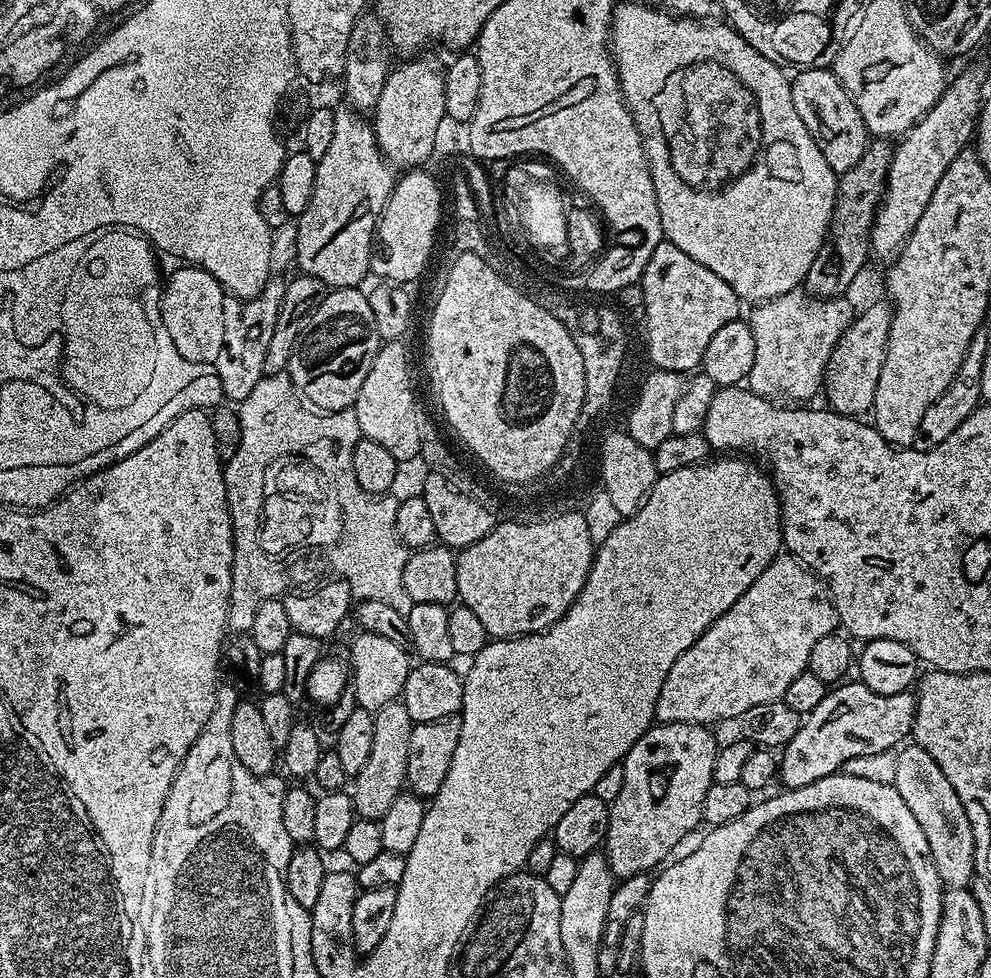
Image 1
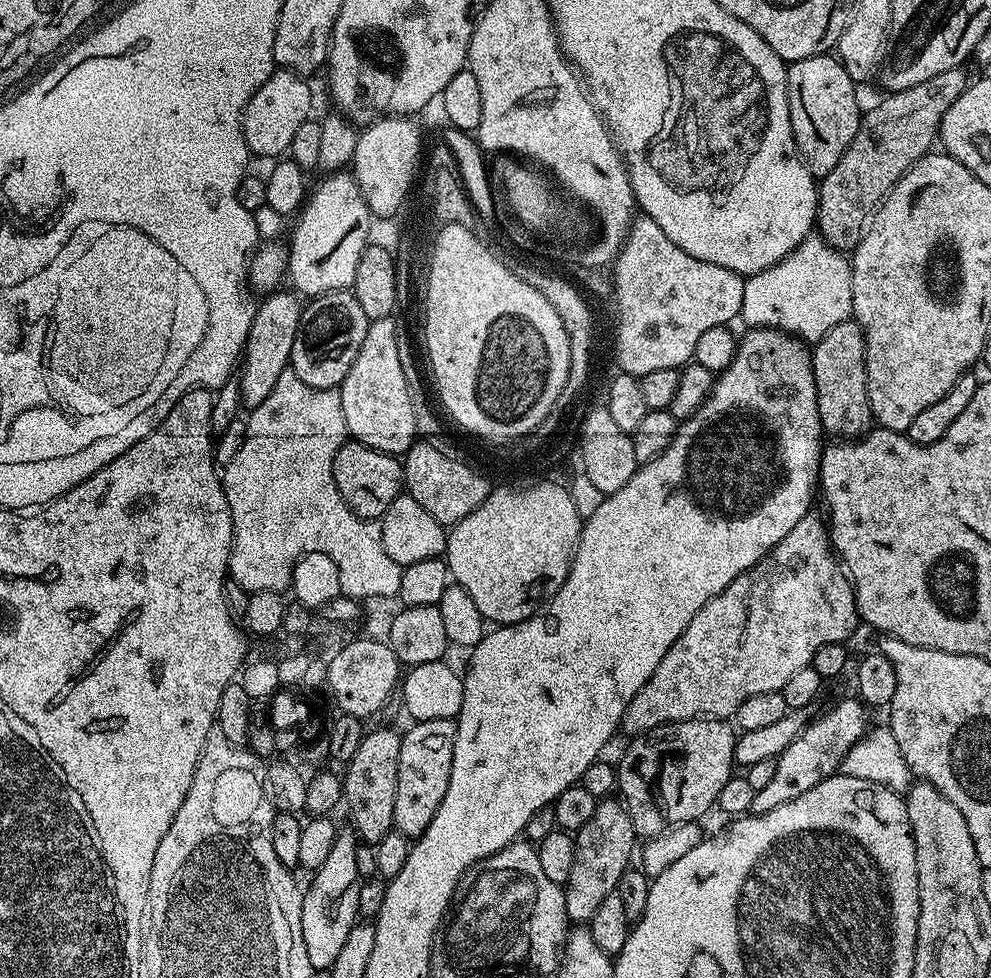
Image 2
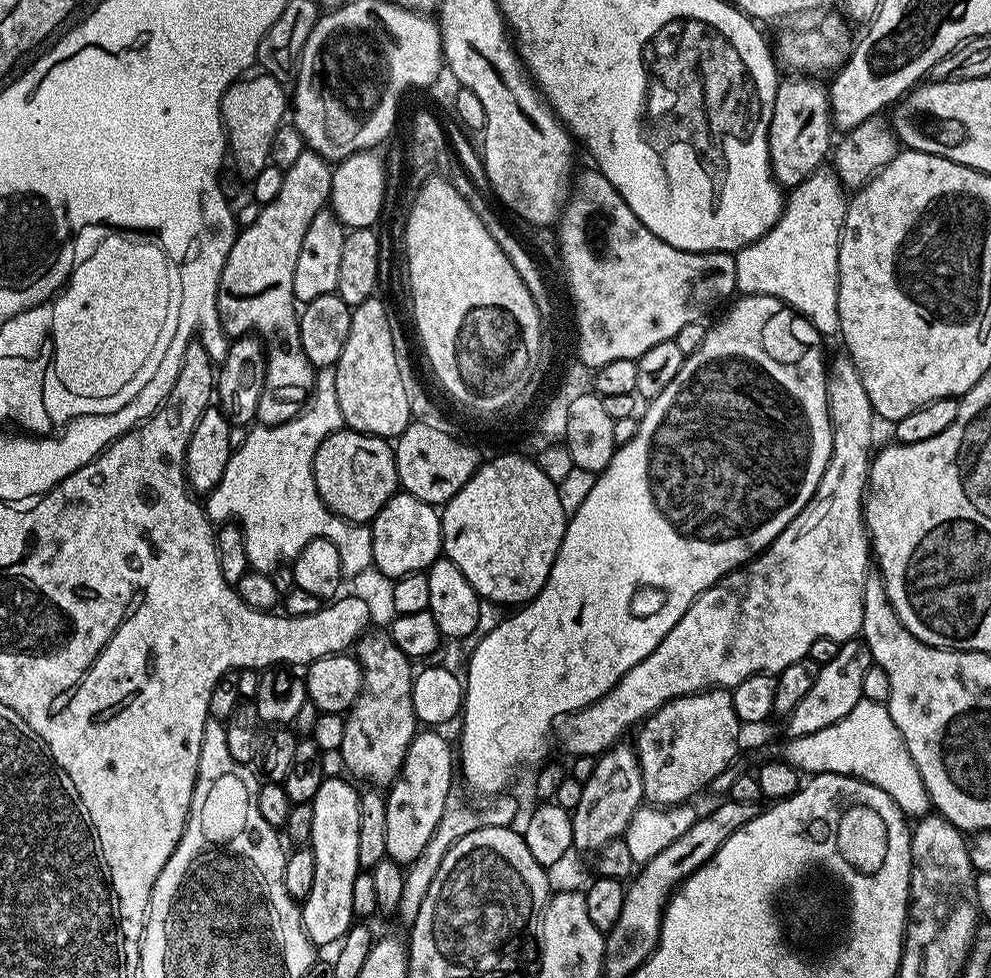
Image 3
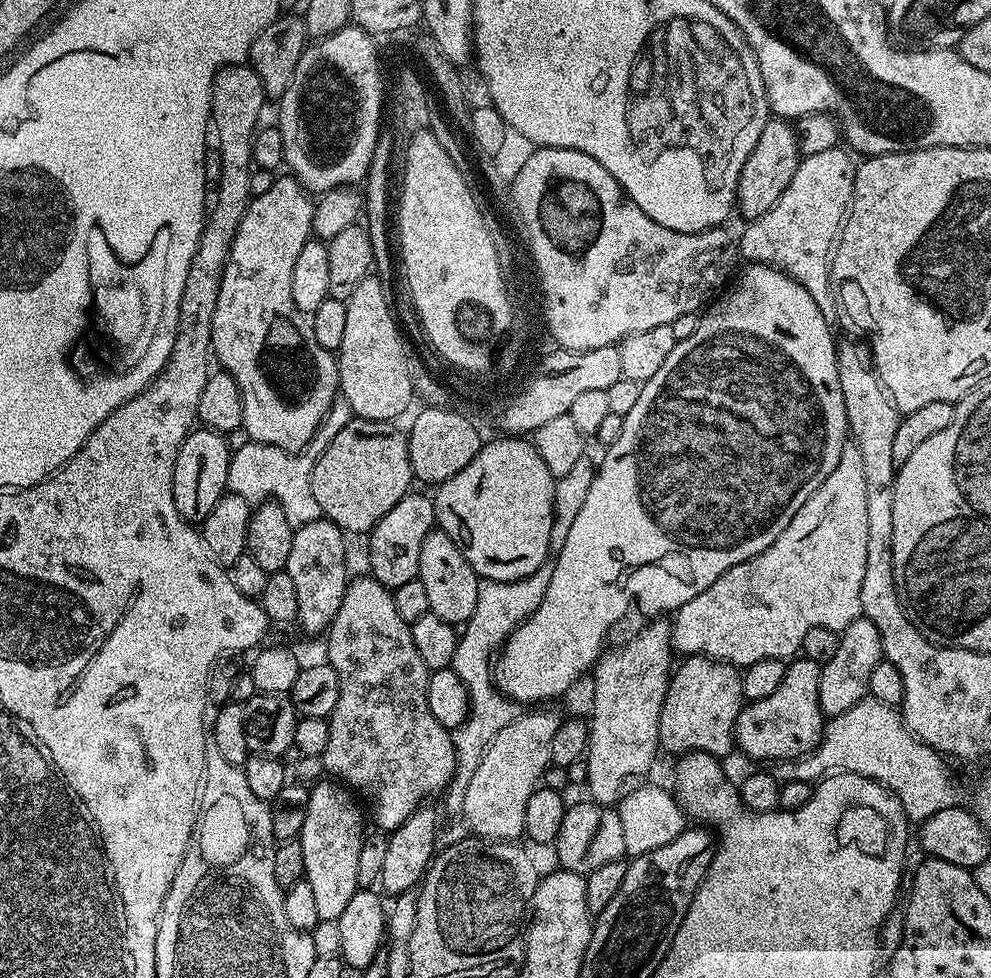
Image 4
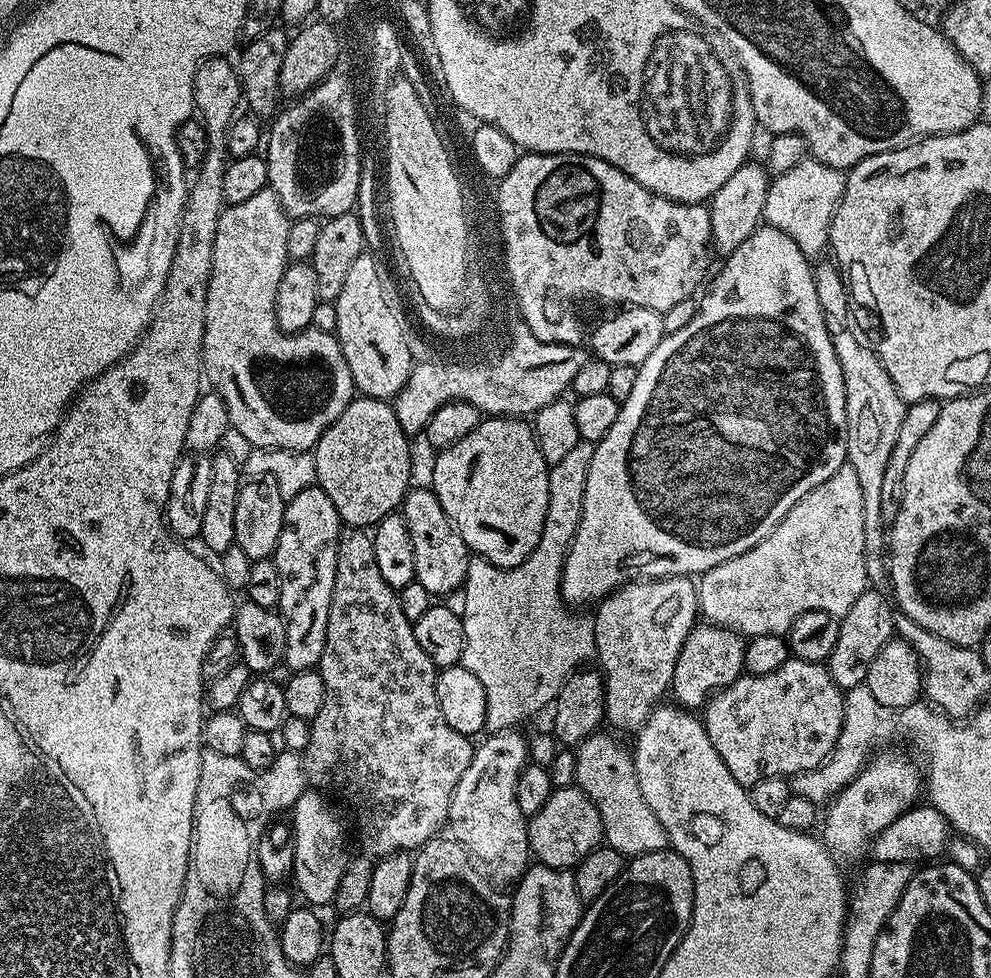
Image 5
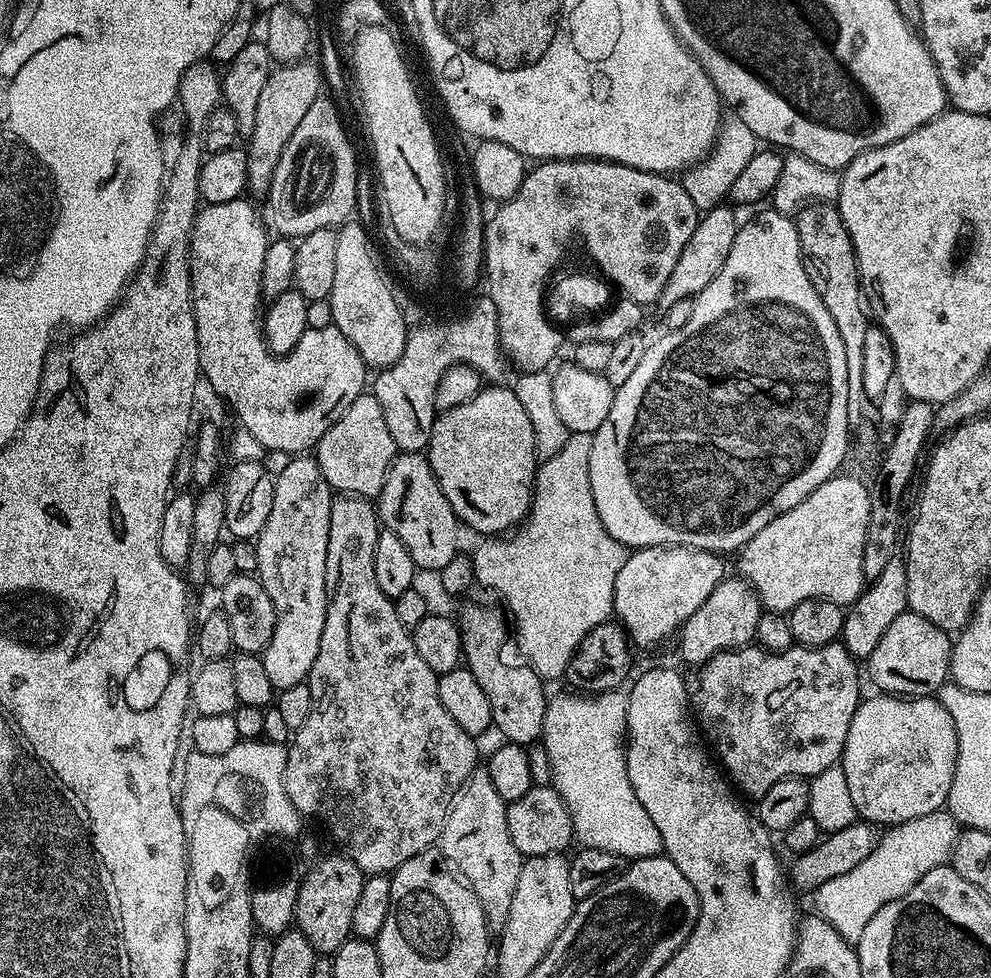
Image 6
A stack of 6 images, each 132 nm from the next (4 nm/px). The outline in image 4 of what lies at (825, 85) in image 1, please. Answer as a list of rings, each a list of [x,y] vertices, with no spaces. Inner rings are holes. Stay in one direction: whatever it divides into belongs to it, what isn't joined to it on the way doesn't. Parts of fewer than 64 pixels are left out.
[[[770,118],[766,126],[762,126],[762,134],[758,134],[758,142],[754,150],[750,150],[750,158],[742,166],[742,174],[736,187],[736,208],[745,216],[745,221],[757,220],[778,198],[782,198],[782,190],[790,186],[790,178],[794,178],[794,170],[798,170],[802,153],[796,129],[787,119]]]

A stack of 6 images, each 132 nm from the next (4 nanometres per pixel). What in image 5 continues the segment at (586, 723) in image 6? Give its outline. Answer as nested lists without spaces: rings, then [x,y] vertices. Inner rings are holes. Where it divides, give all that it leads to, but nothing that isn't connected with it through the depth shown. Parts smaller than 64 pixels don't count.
[[[597,730],[581,742],[575,749],[575,754],[575,785],[596,804],[604,824],[603,839],[607,847],[618,850],[626,858],[665,851],[669,847],[668,835],[662,822],[654,818],[654,810],[646,806],[642,790],[638,790],[631,751],[627,747],[624,749],[614,737],[607,736],[604,730]]]

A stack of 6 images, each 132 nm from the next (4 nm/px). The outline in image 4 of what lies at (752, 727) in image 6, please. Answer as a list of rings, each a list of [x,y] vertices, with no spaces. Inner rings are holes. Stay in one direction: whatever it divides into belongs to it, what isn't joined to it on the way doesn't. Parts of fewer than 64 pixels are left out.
[[[793,659],[774,694],[745,703],[736,719],[735,747],[741,748],[752,760],[767,762],[797,760],[813,752],[824,737],[826,723],[818,698],[820,669],[821,665],[813,660]]]

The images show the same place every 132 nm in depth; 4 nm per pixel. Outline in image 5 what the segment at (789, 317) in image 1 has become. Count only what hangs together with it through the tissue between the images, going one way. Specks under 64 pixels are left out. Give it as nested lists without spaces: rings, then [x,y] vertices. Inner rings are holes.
[[[805,158],[786,174],[775,177],[769,183],[764,207],[763,223],[769,228],[782,230],[798,242],[798,250],[809,258],[815,258],[820,251],[829,247],[828,227],[832,224],[834,210],[844,193],[845,173],[834,166]]]

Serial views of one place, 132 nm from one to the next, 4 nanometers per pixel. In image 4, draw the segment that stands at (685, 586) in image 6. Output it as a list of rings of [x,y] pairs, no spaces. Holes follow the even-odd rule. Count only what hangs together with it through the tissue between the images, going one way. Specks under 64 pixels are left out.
[[[664,618],[653,619],[625,644],[611,648],[601,655],[590,673],[592,720],[588,724],[586,753],[587,795],[597,804],[609,806],[623,797],[633,781],[647,777],[644,775],[655,762],[656,752],[661,751],[658,718],[662,714],[662,702],[666,702],[668,682],[674,671],[672,625]]]

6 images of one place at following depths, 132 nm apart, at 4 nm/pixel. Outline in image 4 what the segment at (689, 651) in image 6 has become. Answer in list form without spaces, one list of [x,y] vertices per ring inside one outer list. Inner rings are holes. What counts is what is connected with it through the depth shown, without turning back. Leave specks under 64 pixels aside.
[[[684,656],[683,659],[675,665],[672,679],[668,682],[666,690],[666,702],[662,702],[662,714],[658,718],[658,734],[660,735],[660,747],[666,753],[676,752],[675,754],[683,754],[685,752],[705,752],[717,758],[724,758],[728,751],[733,751],[734,737],[736,735],[736,719],[741,708],[744,707],[746,701],[742,694],[742,672],[735,664],[728,663],[727,660],[713,660],[710,656]]]

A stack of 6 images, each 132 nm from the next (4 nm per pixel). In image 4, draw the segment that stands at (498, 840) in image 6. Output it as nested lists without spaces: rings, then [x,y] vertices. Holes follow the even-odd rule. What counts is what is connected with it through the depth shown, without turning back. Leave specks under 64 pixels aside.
[[[528,710],[525,714],[517,715],[515,720],[511,720],[506,726],[502,726],[502,730],[498,730],[498,734],[490,742],[490,746],[482,754],[482,762],[478,762],[478,770],[474,770],[474,774],[470,777],[470,784],[466,786],[466,794],[462,802],[462,819],[473,828],[475,835],[480,838],[491,838],[493,840],[511,840],[519,841],[524,836],[524,811],[526,810],[526,802],[530,798],[530,794],[538,787],[542,780],[542,773],[545,768],[549,767],[548,747],[550,742],[554,742],[554,734],[558,730],[558,726],[562,722],[561,717],[556,717],[552,712],[536,712],[540,710]]]

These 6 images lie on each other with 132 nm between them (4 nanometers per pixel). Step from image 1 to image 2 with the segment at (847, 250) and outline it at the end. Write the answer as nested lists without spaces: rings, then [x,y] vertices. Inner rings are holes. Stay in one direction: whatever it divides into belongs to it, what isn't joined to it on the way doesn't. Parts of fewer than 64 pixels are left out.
[[[963,67],[942,70],[942,74],[934,74],[934,78],[926,78],[926,82],[918,82],[918,86],[910,86],[901,92],[885,95],[886,98],[881,104],[874,105],[869,112],[867,109],[861,115],[858,134],[854,134],[854,142],[846,146],[846,154],[838,158],[838,166],[834,166],[834,170],[830,170],[830,174],[823,176],[818,184],[815,227],[818,229],[818,235],[826,243],[841,250],[851,250],[864,237],[868,221],[872,219],[873,212],[879,208],[889,190],[922,157],[933,151],[946,110],[950,110],[950,106],[964,93],[964,89],[970,83],[970,76],[967,76],[964,71]]]

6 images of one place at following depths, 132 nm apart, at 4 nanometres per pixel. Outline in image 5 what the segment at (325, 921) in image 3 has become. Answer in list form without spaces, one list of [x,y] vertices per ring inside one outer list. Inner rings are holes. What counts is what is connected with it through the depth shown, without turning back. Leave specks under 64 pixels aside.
[[[306,788],[296,799],[290,814],[295,834],[295,866],[292,880],[309,905],[330,904],[336,897],[348,861],[342,824],[319,789]]]

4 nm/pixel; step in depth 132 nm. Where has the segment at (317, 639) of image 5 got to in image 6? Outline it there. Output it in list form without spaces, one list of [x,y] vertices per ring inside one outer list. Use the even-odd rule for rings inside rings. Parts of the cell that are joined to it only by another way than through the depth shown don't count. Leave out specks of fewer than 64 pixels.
[[[308,454],[289,459],[284,469],[275,473],[274,479],[276,485],[270,518],[266,518],[266,526],[262,526],[254,543],[257,554],[255,575],[262,582],[266,594],[270,594],[270,602],[274,602],[276,611],[274,638],[270,638],[264,647],[262,659],[273,689],[279,690],[305,683],[314,666],[314,658],[318,658],[322,626],[326,626],[326,542],[330,542],[330,506],[334,493],[326,478],[322,478],[322,470],[316,465],[315,459]]]

